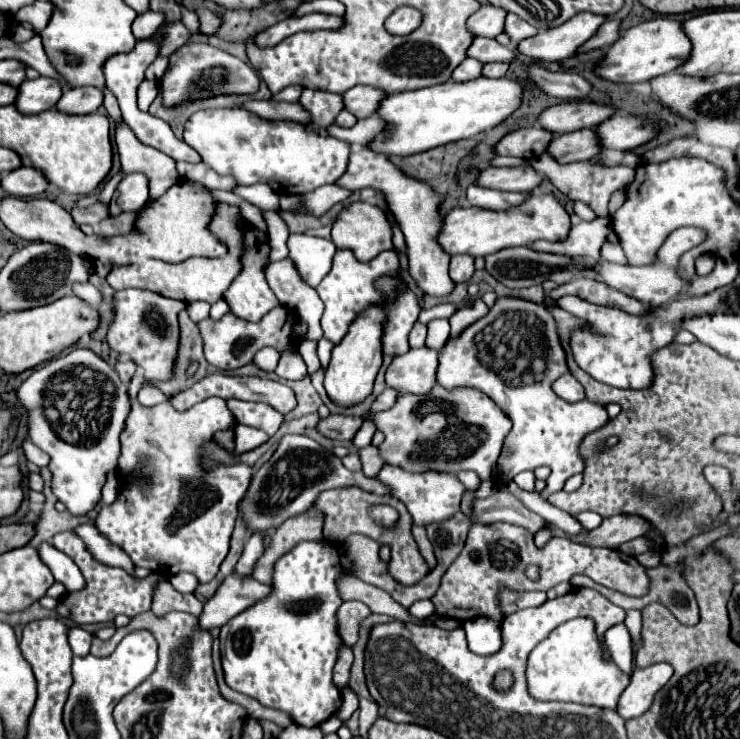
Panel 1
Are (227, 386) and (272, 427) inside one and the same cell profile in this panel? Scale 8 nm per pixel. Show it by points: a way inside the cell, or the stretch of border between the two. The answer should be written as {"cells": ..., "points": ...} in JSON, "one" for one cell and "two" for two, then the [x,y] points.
{"cells":"two","points":[[226,400],[234,398],[242,401],[265,403],[266,405],[273,407],[276,411],[279,411],[280,413],[285,415]]}

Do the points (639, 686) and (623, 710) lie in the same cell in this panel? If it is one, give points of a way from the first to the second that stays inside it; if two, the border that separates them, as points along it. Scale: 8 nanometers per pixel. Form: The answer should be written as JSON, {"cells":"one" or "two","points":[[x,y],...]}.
{"cells":"one","points":[[636,701]]}

